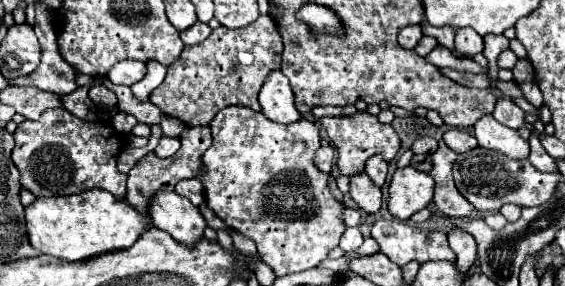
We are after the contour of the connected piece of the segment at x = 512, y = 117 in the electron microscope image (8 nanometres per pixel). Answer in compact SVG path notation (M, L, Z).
M510 98L498 100L498 102L496 102L496 108L494 108L494 112L492 112L492 116L494 116L500 124L504 124L504 126L510 126L510 128L514 128L514 130L518 130L518 128L528 128L532 134L536 134L534 126L526 122L524 110L518 108Z

